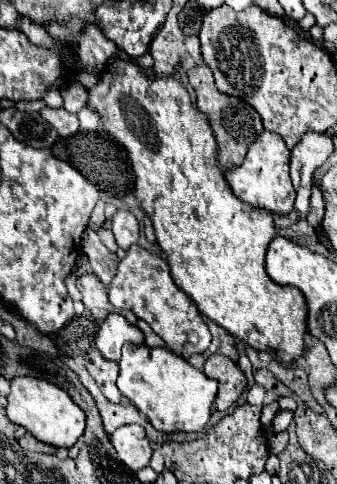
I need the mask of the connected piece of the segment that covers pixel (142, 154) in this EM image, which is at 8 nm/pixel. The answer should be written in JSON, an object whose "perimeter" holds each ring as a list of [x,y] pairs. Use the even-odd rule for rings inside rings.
{"perimeter":[[[108,63],[108,67],[102,71],[98,83],[92,89],[88,89],[88,95],[90,95],[88,97],[88,109],[96,111],[100,115],[102,125],[104,125],[104,131],[108,135],[112,135],[128,151],[128,159],[130,159],[132,171],[136,175],[136,189],[134,189],[136,199],[138,199],[140,207],[144,209],[144,213],[152,219],[154,233],[156,233],[156,241],[158,241],[158,245],[162,247],[162,251],[164,251],[164,255],[168,259],[168,265],[170,265],[170,273],[172,273],[174,283],[194,301],[194,305],[198,307],[198,311],[204,317],[208,317],[210,321],[218,323],[220,327],[224,327],[226,331],[230,331],[234,337],[238,337],[242,341],[248,341],[248,345],[254,347],[256,351],[272,351],[274,359],[276,361],[282,361],[282,363],[292,363],[296,357],[300,357],[302,351],[304,351],[304,333],[306,333],[306,301],[304,301],[304,295],[296,287],[282,287],[282,285],[272,283],[270,277],[268,277],[268,273],[264,271],[264,255],[266,255],[268,243],[276,235],[274,223],[272,223],[272,213],[260,211],[256,207],[250,207],[248,203],[240,201],[232,193],[232,189],[230,189],[224,173],[218,167],[216,137],[212,133],[212,127],[208,125],[208,117],[204,117],[204,113],[198,113],[198,109],[190,101],[188,91],[174,77],[148,79],[148,75],[136,63]]]}

